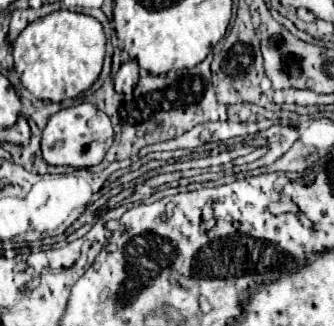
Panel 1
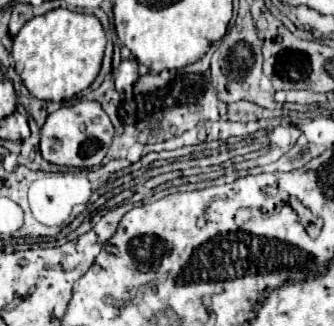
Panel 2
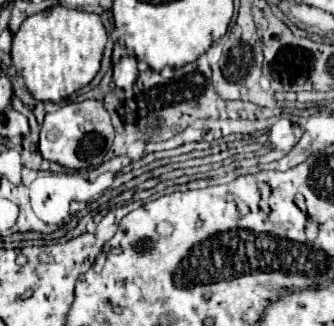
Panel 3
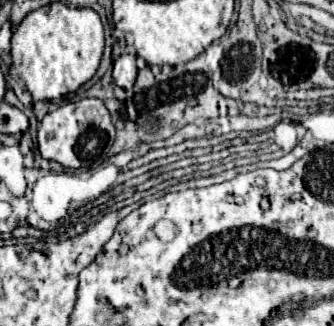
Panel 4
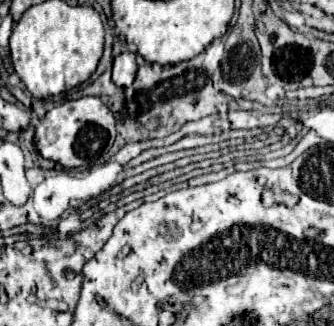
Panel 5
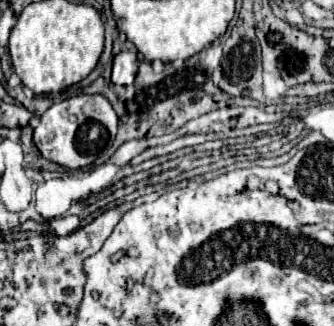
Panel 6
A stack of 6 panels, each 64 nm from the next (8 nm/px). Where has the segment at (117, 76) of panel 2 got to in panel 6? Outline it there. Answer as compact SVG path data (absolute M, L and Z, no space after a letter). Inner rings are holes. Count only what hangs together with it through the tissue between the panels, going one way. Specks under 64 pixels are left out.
M134 52L116 54L112 67L112 82L120 88L120 102L127 104L134 99L134 80L138 72L138 58Z

